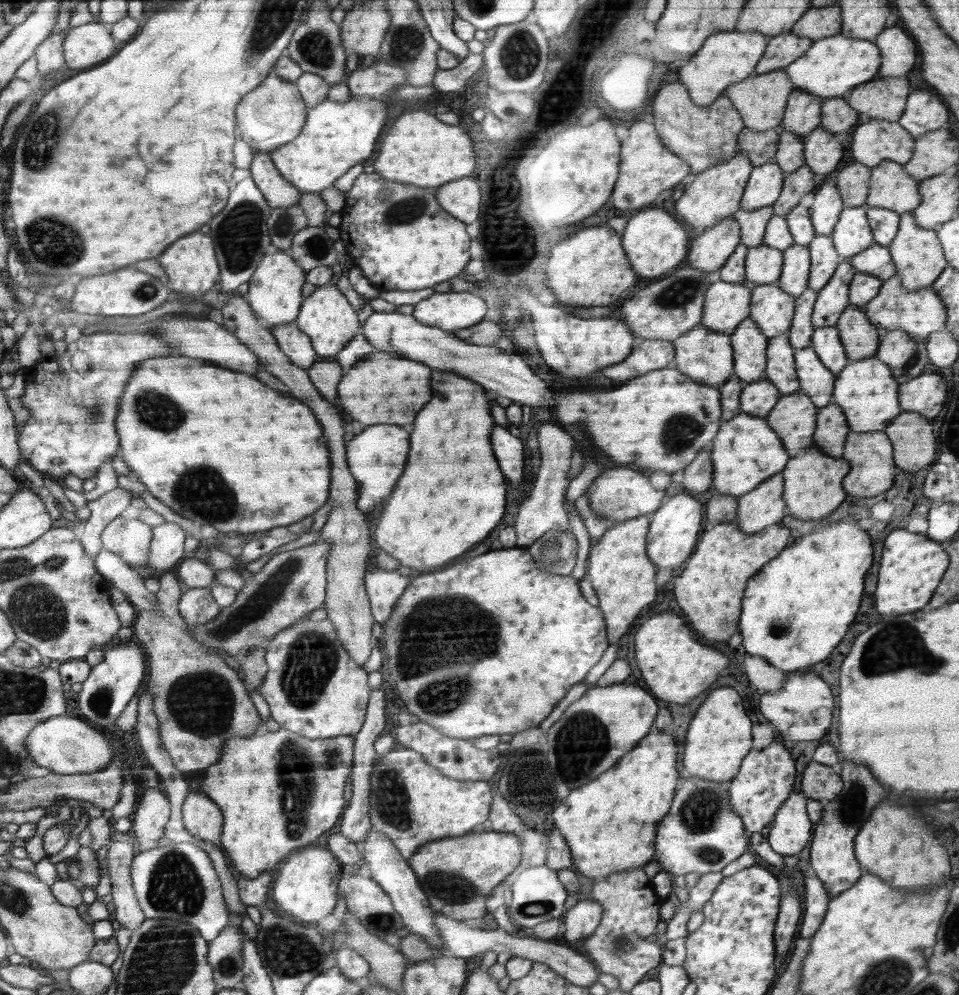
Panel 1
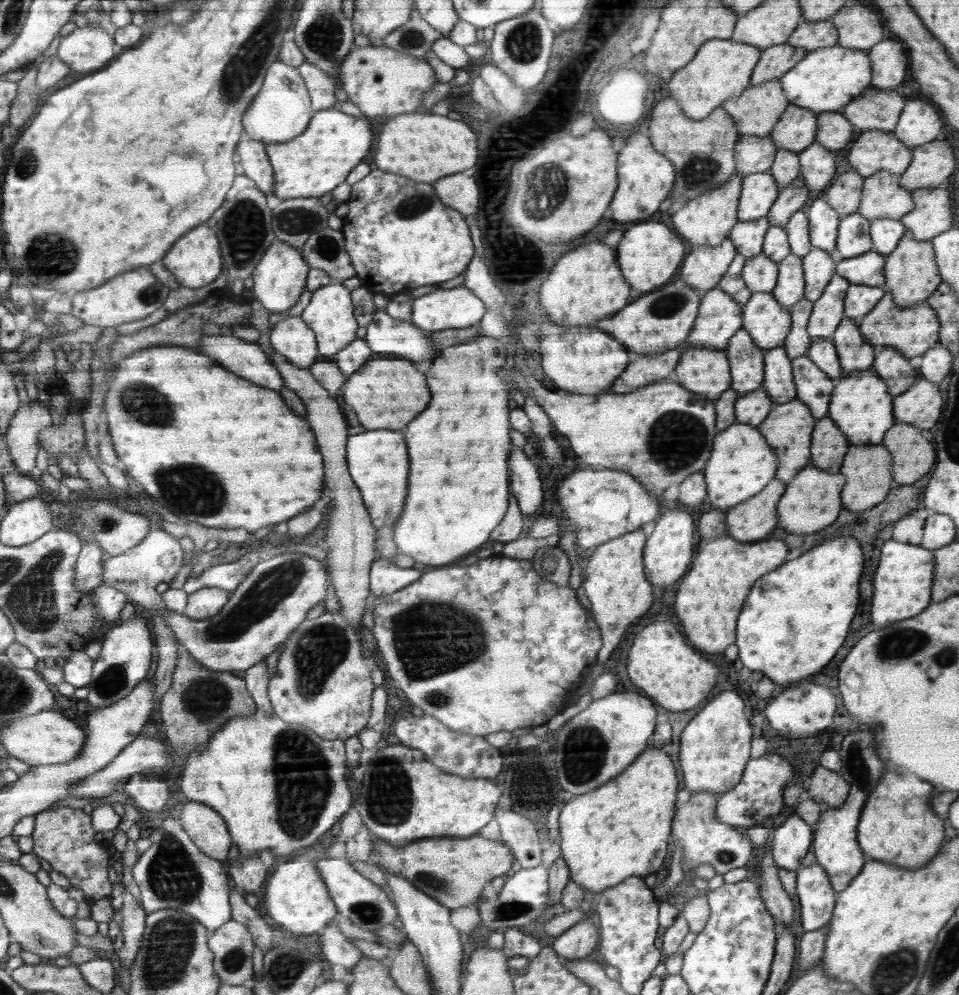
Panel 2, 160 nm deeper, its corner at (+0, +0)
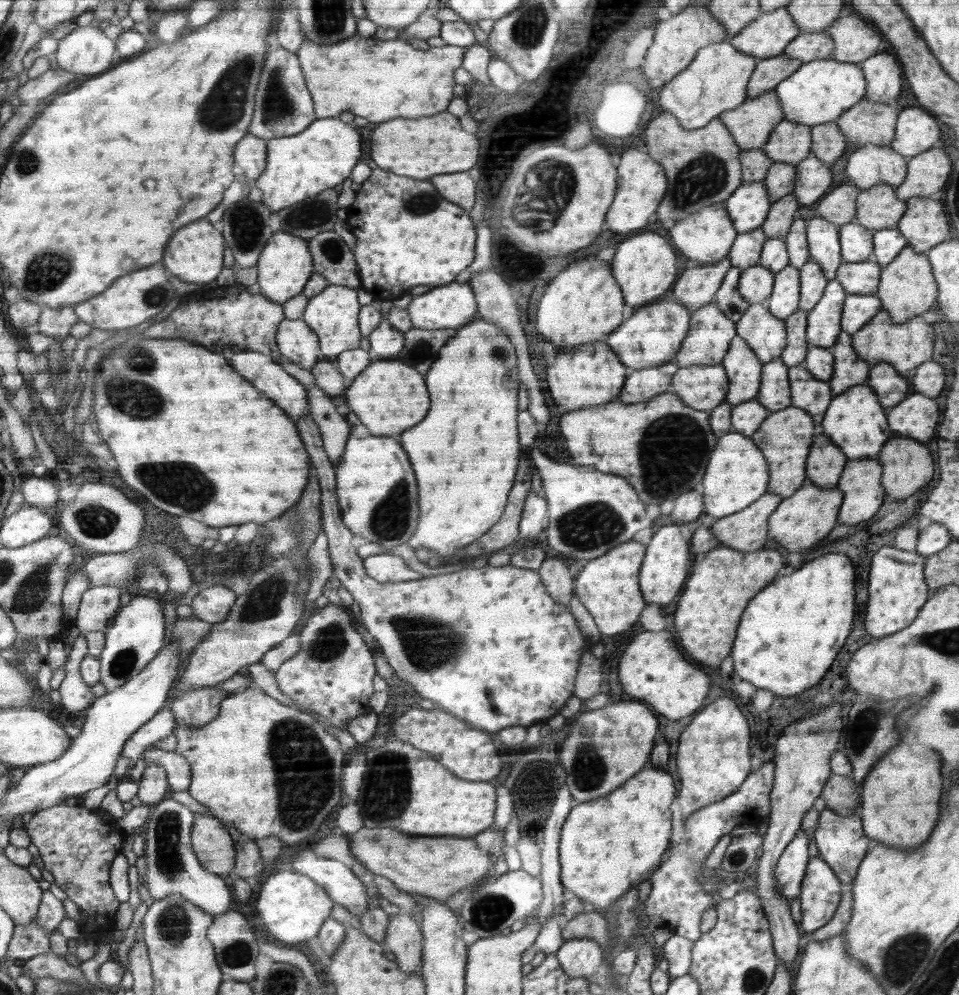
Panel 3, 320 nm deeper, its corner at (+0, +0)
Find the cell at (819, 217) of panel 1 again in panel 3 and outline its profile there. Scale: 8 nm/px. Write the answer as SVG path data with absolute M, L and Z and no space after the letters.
M816 215L807 222L807 243L810 259L817 262L827 280L834 280L844 261L841 256L838 226Z

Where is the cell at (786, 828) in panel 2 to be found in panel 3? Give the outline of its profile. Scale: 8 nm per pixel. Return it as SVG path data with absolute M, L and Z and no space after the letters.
M799 830L797 836L790 840L790 845L782 852L778 859L774 874L777 879L777 892L792 902L799 898L801 886L805 880L805 872L808 870L810 854L808 854L811 833L806 830Z

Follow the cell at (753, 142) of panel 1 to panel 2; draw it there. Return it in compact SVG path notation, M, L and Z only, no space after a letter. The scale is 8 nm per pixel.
M741 136L736 147L736 167L741 176L766 172L777 156L777 147L770 136Z

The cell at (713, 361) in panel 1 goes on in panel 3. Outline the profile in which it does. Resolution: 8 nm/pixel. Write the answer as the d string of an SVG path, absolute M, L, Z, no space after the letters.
M722 364L679 368L670 389L690 408L708 412L728 399L729 377Z

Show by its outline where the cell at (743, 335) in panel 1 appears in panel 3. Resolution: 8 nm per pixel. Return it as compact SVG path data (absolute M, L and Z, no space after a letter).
M737 336L732 340L728 354L722 362L722 367L729 377L728 399L734 407L760 394L761 373L764 371L762 361L757 353L746 344L743 338Z

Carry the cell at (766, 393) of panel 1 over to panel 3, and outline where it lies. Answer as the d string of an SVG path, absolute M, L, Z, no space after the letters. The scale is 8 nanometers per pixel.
M756 398L732 407L731 430L744 436L754 435L765 419L770 415L769 409Z

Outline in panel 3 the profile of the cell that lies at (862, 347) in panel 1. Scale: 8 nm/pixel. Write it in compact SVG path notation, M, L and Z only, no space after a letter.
M842 331L837 343L833 346L833 355L836 357L836 370L829 380L833 396L838 396L857 384L866 383L872 368L862 360L853 347L852 335Z

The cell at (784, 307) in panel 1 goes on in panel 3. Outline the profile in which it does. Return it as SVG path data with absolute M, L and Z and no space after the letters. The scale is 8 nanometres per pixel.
M766 303L750 304L737 322L736 329L737 336L743 338L746 344L757 353L758 360L762 361L763 366L771 360L781 358L787 339L785 321L774 316Z

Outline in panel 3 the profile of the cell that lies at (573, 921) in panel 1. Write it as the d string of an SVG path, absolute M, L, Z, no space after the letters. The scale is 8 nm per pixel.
M573 938L563 941L555 955L564 967L564 971L574 978L596 974L604 956L600 944L591 938Z

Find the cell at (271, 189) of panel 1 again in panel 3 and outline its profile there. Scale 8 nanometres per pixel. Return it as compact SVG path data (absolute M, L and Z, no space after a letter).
M249 134L237 145L234 152L236 166L242 170L242 179L251 184L267 168L266 164L266 139Z

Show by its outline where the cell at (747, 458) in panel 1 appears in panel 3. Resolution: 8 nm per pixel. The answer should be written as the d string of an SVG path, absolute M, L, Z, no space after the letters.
M731 431L717 439L716 450L709 459L708 470L701 480L704 512L715 520L734 515L749 507L767 492L768 461L750 436Z

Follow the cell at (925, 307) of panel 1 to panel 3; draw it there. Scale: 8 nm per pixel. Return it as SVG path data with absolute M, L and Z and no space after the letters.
M881 309L876 316L873 316L858 332L852 335L852 343L858 356L865 360L871 368L881 362L887 362L892 364L896 373L910 377L916 368L929 362L932 358L934 334L932 334L932 326L926 320L922 320L922 314L911 318L909 322L898 324L888 311Z

